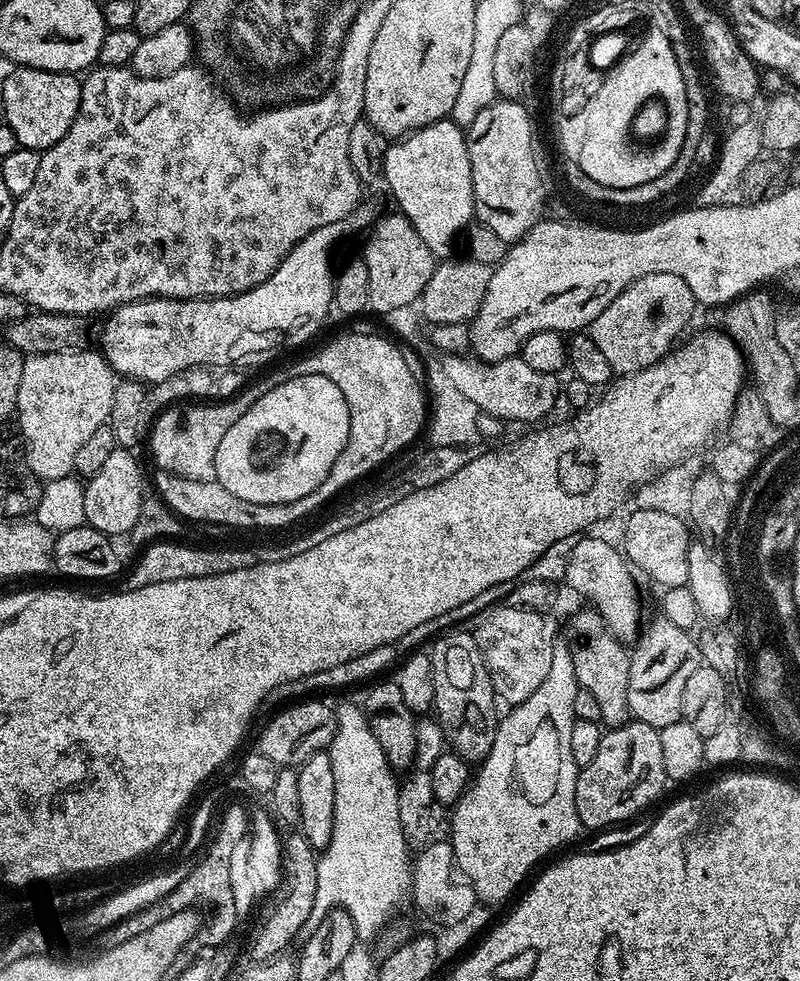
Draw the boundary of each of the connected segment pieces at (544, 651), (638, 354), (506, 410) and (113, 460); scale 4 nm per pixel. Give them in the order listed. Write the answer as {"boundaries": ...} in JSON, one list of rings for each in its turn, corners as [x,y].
{"boundaries":[[[[493,607],[483,617],[485,620],[481,622],[480,629],[475,629],[474,635],[478,650],[486,662],[492,689],[503,703],[505,700],[505,705],[515,706],[526,702],[526,698],[530,698],[530,694],[542,686],[550,670],[553,641],[548,640],[544,620],[540,617],[543,615],[539,611],[524,607],[503,607]]],[[[646,274],[622,290],[622,294],[594,318],[590,335],[594,346],[598,346],[606,362],[610,362],[613,373],[637,372],[672,351],[681,339],[680,331],[691,322],[692,311],[697,308],[690,286],[686,286],[678,274]]],[[[448,354],[443,357],[442,365],[446,376],[454,382],[461,394],[471,402],[482,404],[489,411],[507,416],[509,420],[515,420],[517,417],[531,419],[553,411],[557,407],[557,377],[553,374],[542,374],[526,366],[526,362],[521,360],[519,355],[486,364],[483,360],[469,358],[464,354]]],[[[116,447],[114,454],[106,458],[102,470],[90,477],[84,484],[86,498],[85,525],[99,532],[105,532],[109,538],[117,538],[131,533],[134,522],[138,522],[138,514],[142,510],[142,502],[146,495],[144,476],[140,473],[140,464],[129,449]]]]}

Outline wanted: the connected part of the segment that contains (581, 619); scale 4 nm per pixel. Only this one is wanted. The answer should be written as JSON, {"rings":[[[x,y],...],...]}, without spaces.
{"rings":[[[584,606],[568,620],[568,637],[566,643],[570,650],[570,658],[574,658],[574,674],[581,688],[590,690],[598,701],[600,719],[608,728],[616,728],[619,724],[627,724],[630,719],[628,711],[628,683],[630,682],[630,652],[621,641],[617,640],[595,608]]]}

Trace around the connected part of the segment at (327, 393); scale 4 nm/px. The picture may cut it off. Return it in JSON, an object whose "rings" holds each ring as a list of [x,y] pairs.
{"rings":[[[289,375],[281,384],[262,394],[262,398],[226,430],[214,454],[215,483],[226,486],[234,498],[251,504],[285,504],[306,498],[306,494],[318,490],[318,486],[326,482],[349,434],[350,410],[346,398],[342,398],[342,390],[338,390],[330,378]]]}

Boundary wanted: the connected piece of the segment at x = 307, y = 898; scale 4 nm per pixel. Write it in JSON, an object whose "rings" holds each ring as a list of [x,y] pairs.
{"rings":[[[294,832],[286,836],[281,849],[281,882],[276,890],[262,904],[264,907],[256,922],[252,940],[253,956],[258,960],[273,959],[281,952],[307,925],[313,912],[314,895],[317,890],[317,853],[303,836]]]}

